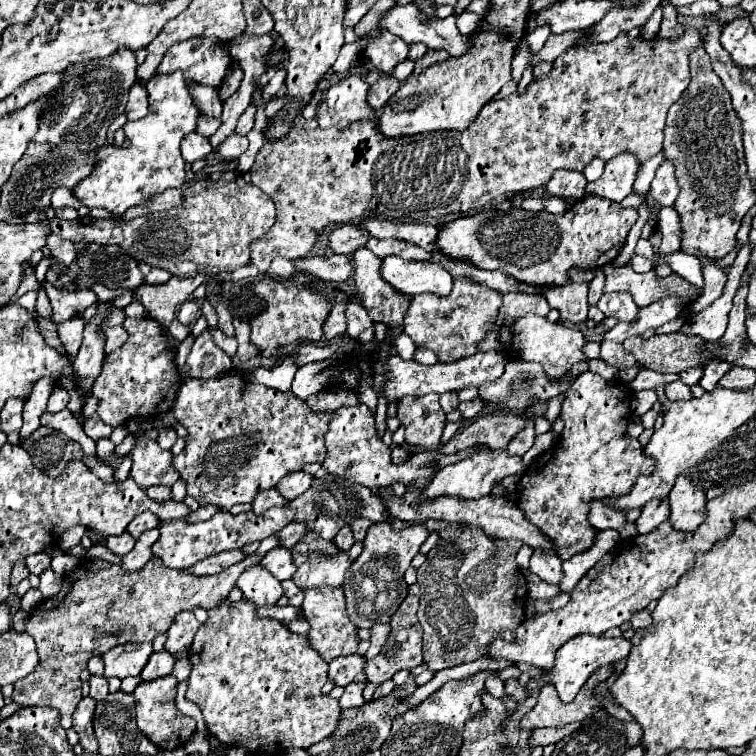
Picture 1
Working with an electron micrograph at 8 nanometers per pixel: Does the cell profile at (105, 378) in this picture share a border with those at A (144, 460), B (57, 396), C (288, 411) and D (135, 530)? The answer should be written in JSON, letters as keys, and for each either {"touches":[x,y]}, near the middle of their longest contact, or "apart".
{"A":"apart","B":"apart","C":{"touches":[176,394]},"D":"apart"}

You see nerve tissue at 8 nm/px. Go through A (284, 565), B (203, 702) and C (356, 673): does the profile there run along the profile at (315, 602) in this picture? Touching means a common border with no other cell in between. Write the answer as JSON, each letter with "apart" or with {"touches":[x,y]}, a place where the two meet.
{"A":"apart","B":{"touches":[316,651]},"C":{"touches":[342,655]}}

